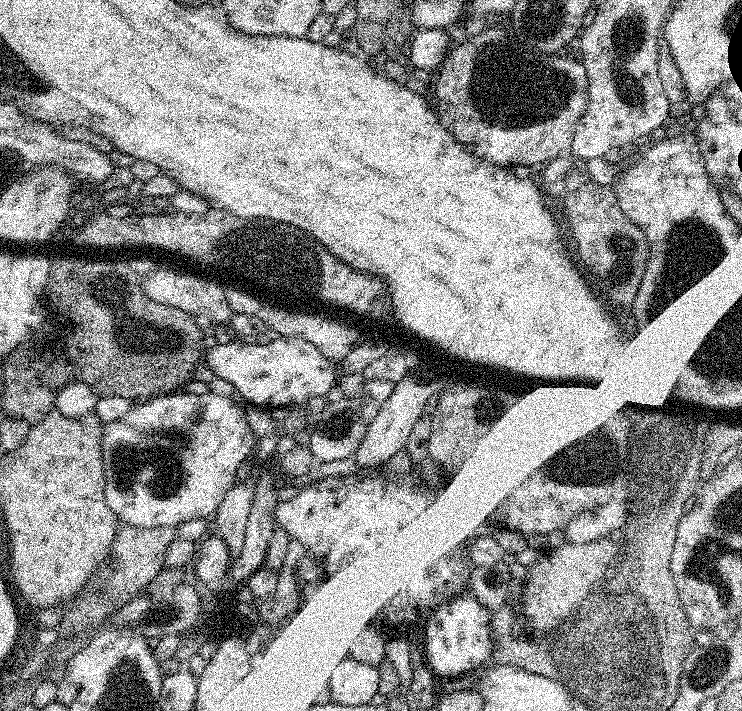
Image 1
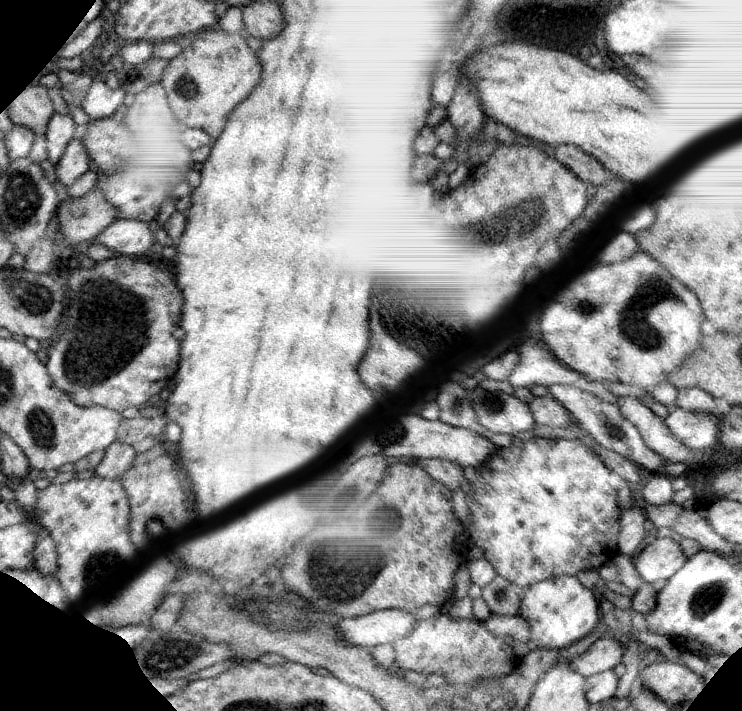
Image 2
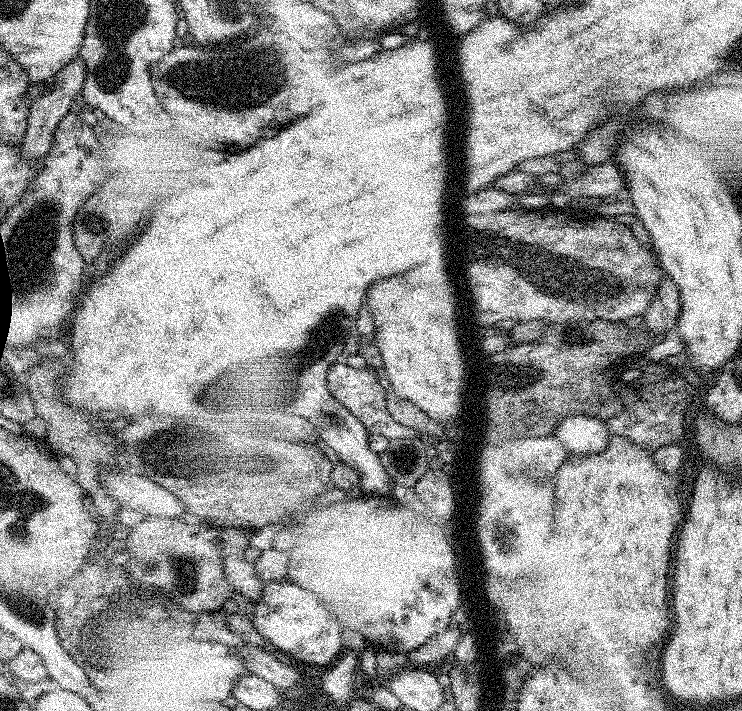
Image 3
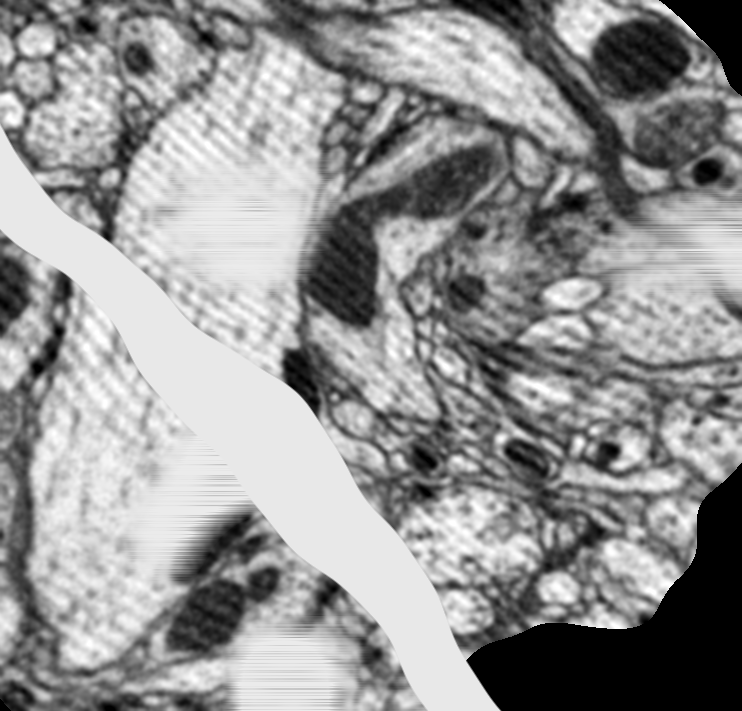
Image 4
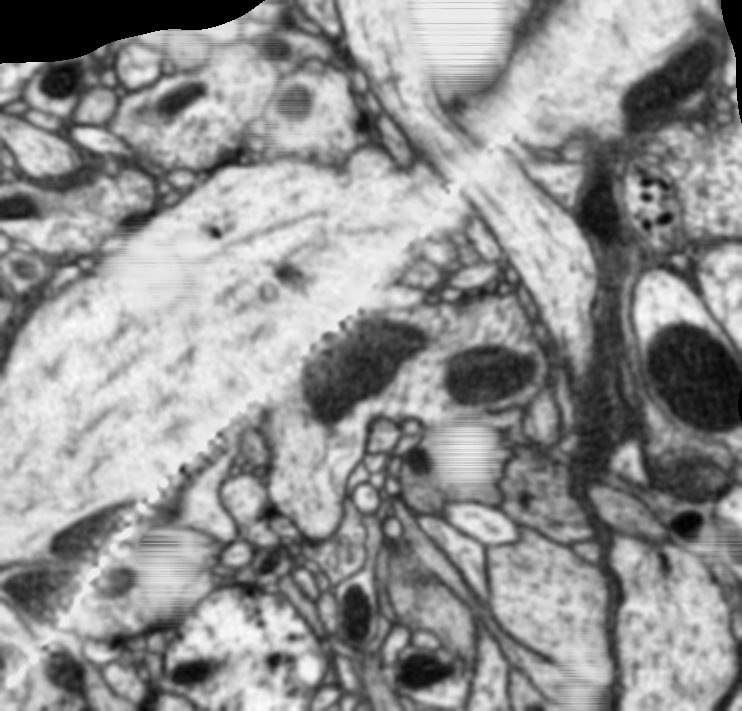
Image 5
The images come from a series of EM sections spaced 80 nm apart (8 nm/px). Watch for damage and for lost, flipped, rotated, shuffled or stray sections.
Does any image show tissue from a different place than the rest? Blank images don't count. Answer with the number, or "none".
none

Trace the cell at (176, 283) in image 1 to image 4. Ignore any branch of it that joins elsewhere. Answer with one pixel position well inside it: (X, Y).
(417, 296)

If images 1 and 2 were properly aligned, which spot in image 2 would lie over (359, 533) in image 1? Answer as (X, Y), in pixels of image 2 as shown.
(559, 506)

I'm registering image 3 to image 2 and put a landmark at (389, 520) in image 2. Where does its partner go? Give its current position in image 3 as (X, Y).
(266, 462)

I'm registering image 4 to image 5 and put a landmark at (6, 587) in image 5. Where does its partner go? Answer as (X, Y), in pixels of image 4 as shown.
(167, 652)

